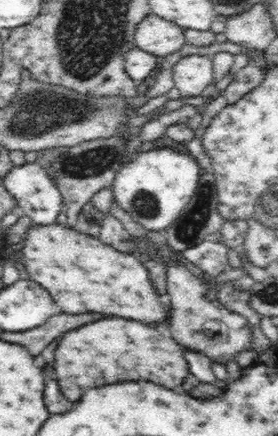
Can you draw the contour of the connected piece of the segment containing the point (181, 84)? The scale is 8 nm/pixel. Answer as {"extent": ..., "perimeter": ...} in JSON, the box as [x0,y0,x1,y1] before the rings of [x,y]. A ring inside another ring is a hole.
{"extent":[172,54,213,97],"perimeter":[[[191,54],[181,57],[172,67],[174,87],[182,97],[197,97],[213,80],[213,59],[209,55]]]}

